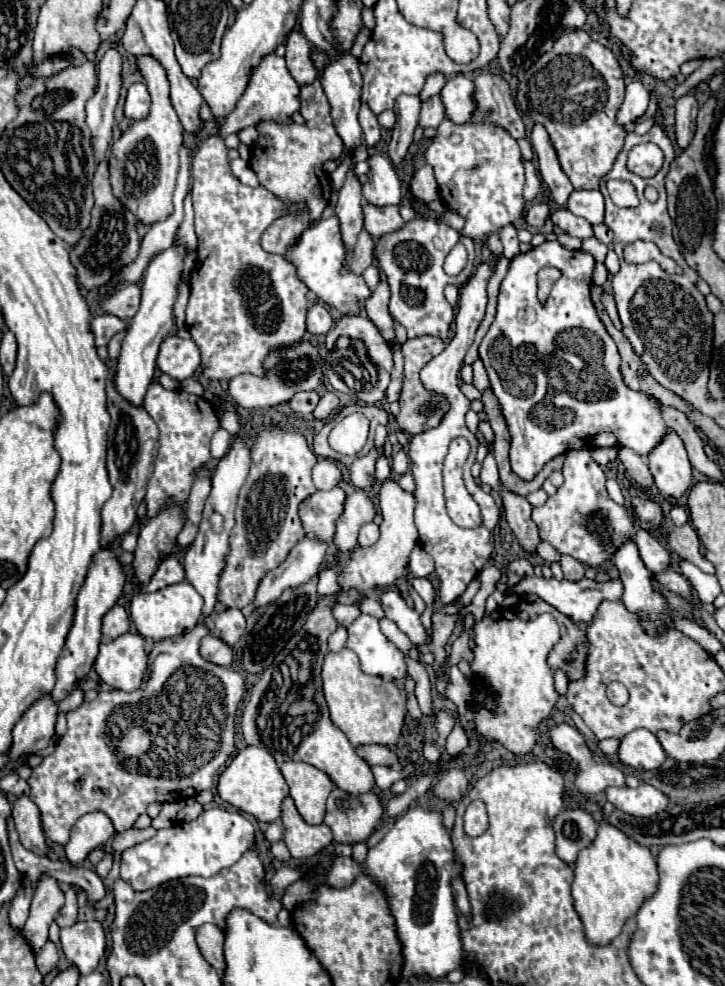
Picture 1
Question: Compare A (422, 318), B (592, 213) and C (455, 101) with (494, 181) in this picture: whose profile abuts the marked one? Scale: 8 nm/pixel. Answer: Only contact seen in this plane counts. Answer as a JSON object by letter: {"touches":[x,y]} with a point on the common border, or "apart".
{"A":{"touches":[468,236]},"B":"apart","C":{"touches":[456,123]}}

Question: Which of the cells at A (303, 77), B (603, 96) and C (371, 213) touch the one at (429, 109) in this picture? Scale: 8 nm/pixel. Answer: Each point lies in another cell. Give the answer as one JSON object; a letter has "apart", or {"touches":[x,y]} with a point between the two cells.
{"A":"apart","B":"apart","C":"apart"}

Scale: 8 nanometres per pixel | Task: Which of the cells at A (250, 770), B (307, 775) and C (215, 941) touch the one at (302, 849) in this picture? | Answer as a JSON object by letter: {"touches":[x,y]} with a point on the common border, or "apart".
{"A":{"touches":[280,807]},"B":{"touches":[300,814]},"C":"apart"}

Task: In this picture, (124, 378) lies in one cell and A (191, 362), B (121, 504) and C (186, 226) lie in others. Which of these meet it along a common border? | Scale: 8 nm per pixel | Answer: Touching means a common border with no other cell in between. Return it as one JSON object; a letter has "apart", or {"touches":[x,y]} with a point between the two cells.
{"A":{"touches":[158,352]},"B":{"touches":[120,394]},"C":{"touches":[181,245]}}

